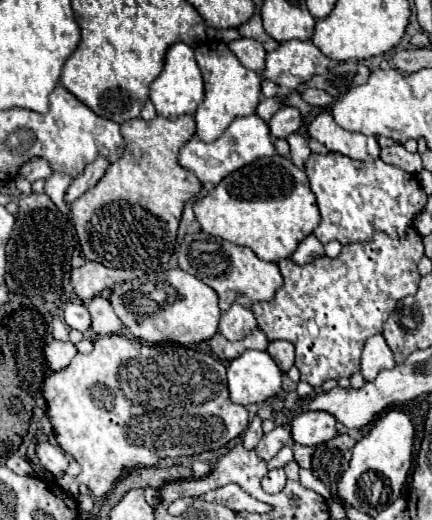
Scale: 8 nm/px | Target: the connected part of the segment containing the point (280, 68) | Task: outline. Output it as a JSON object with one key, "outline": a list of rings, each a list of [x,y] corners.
{"outline":[[[288,40],[278,50],[268,52],[264,78],[276,82],[280,88],[296,90],[298,84],[316,74],[326,74],[338,62],[324,56],[310,40]]]}

